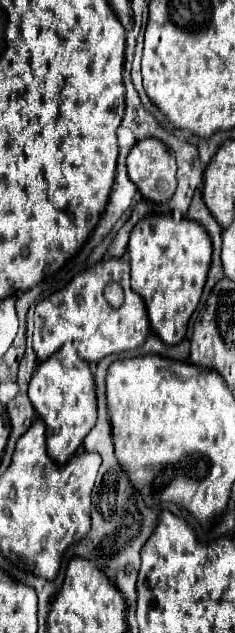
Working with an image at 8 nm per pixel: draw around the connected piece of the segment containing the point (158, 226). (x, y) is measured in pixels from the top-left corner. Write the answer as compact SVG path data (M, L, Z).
M170 214L142 218L128 244L132 290L142 296L150 326L168 346L180 344L186 334L190 316L194 314L210 268L212 242L204 226L192 220L174 220Z

